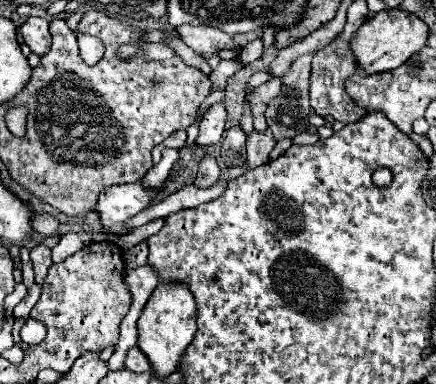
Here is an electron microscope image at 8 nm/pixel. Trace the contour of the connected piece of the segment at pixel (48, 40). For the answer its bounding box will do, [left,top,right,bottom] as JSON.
[22,16,52,56]

